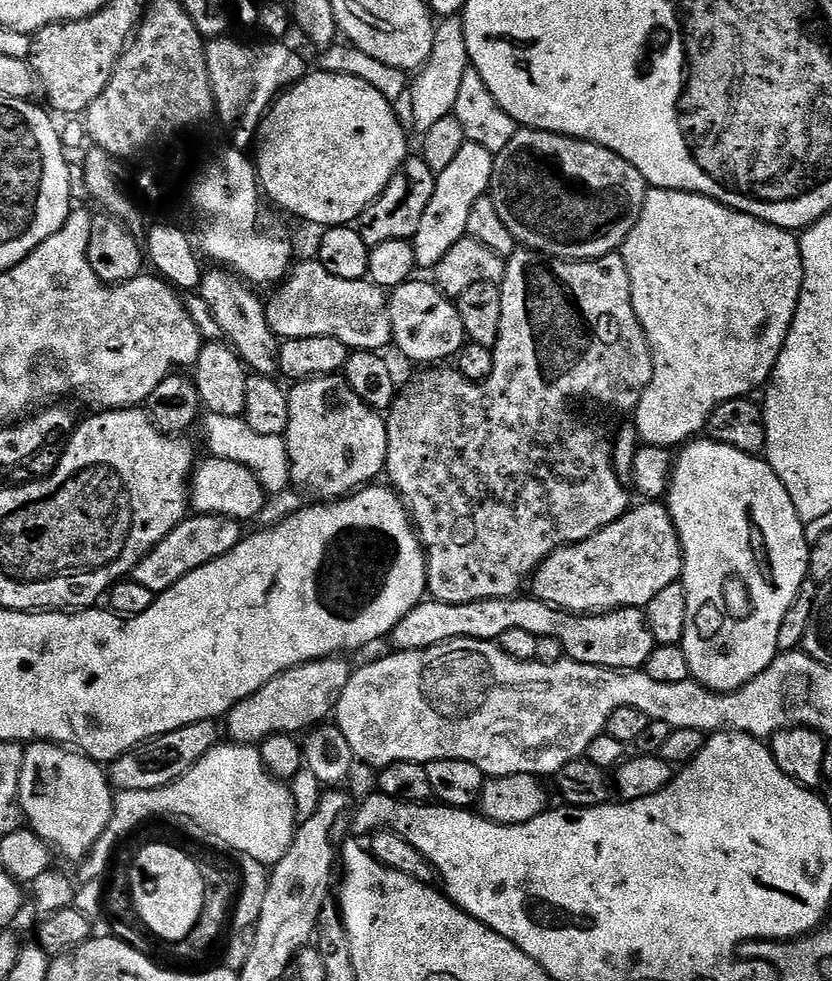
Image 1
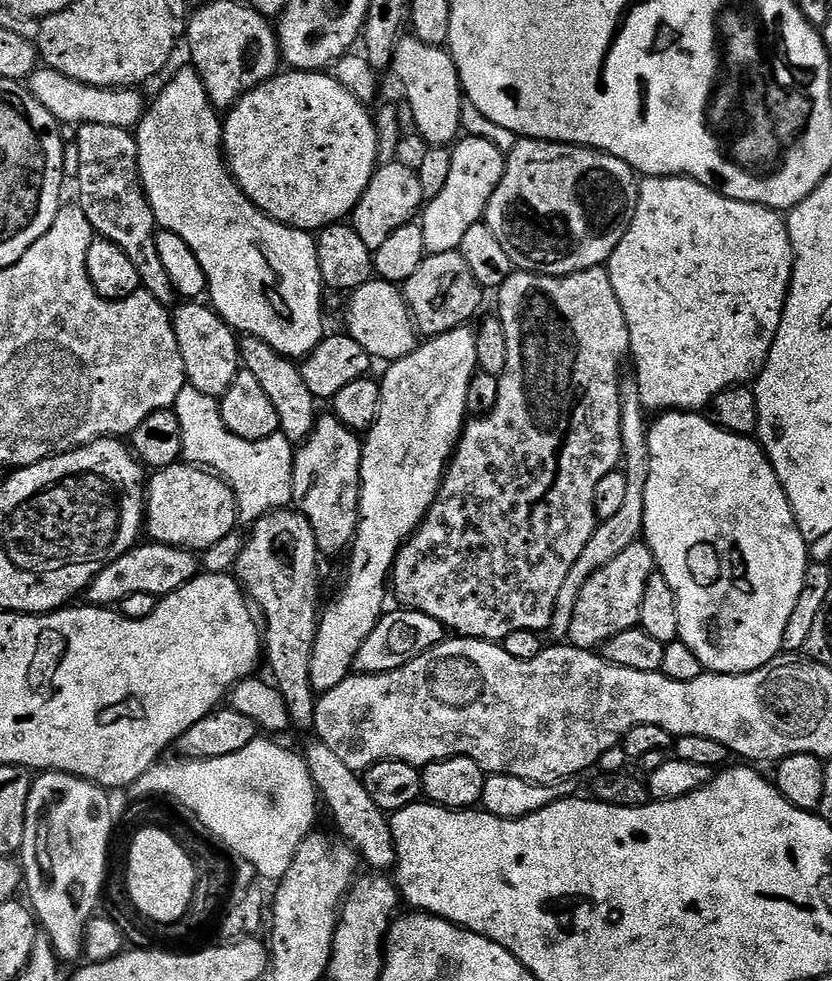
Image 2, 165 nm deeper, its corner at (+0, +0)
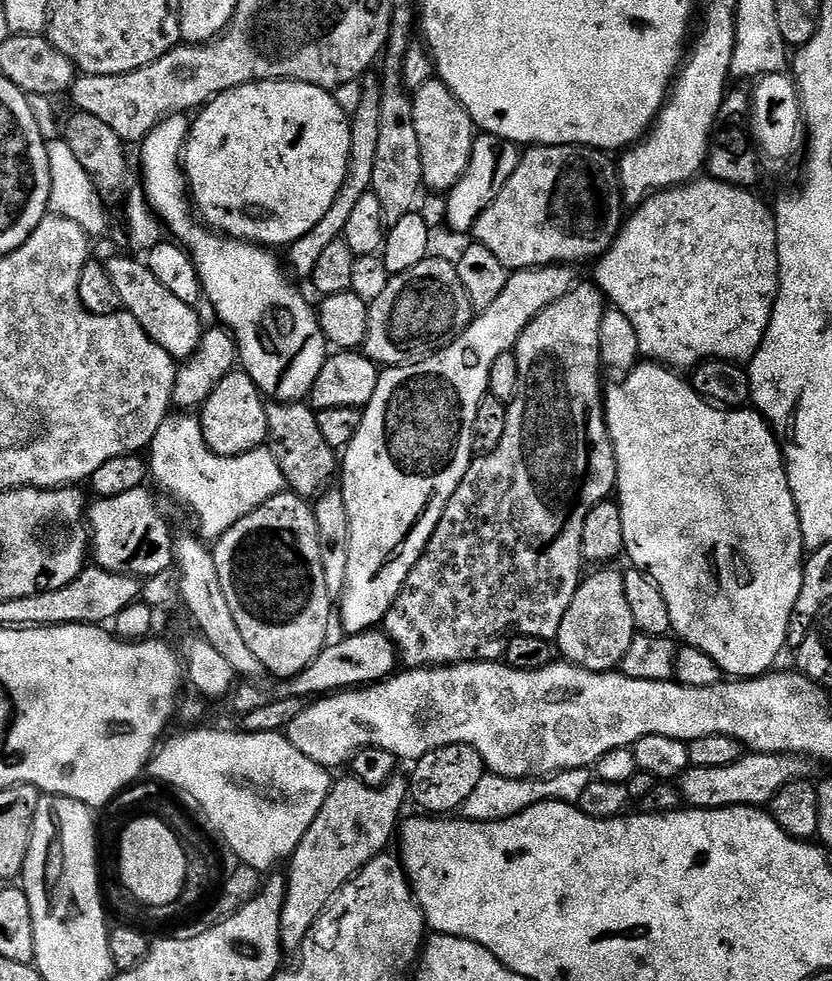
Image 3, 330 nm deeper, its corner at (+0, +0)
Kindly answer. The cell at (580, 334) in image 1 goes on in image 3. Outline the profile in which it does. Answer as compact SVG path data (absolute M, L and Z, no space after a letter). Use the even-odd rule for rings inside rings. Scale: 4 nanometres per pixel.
M577 283L558 302L546 306L522 330L514 349L518 358L518 394L514 394L512 403L508 405L508 421L506 434L502 434L502 442L492 452L477 455L472 465L466 470L466 478L454 490L454 498L446 506L430 542L418 562L410 570L402 590L390 610L384 615L383 631L396 644L398 660L405 669L440 668L444 664L465 664L476 660L499 661L512 641L513 635L529 636L555 641L558 626L562 626L562 618L566 610L570 610L570 602L578 590L582 579L580 564L585 563L582 554L582 526L586 526L586 514L594 510L602 501L609 499L616 490L616 447L608 433L608 423L604 417L605 385L600 385L600 339L602 338L602 322L606 311L606 297L595 283Z

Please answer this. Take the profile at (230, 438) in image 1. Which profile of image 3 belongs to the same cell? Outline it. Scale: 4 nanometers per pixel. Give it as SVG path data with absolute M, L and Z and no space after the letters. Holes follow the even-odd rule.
M169 414L166 419L162 422L162 426L158 426L158 434L154 434L154 438L152 439L152 443L150 445L150 453L152 452L152 460L150 456L150 476L154 481L157 480L158 483L161 484L162 487L165 488L166 491L169 492L170 495L173 496L174 499L177 500L180 504L185 504L186 507L189 508L190 511L196 515L196 520L200 523L200 532L199 535L203 537L205 541L215 542L220 539L220 536L226 534L228 530L236 522L242 520L242 518L246 518L248 514L250 514L254 510L258 510L260 506L264 502L266 502L270 498L274 498L275 495L278 495L280 492L285 491L286 485L284 482L284 475L282 474L282 470L278 466L278 462L274 458L274 454L267 448L255 448L253 452L247 452L246 454L242 454L241 456L219 456L218 454L214 454L214 450L210 450L210 446L206 446L206 438L202 434L202 426L200 425L199 415L196 414Z

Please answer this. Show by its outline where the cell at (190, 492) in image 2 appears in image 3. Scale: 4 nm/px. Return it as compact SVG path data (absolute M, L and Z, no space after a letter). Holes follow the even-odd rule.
M147 487L130 490L129 493L115 495L114 498L101 497L91 503L88 510L90 546L97 567L107 572L122 573L137 578L154 578L160 573L168 572L174 564L176 538L172 536L169 522L160 515L160 508L153 494Z

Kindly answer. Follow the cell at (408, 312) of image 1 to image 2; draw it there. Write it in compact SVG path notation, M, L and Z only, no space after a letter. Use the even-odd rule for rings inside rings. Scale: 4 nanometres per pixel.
M374 278L358 286L347 297L347 335L362 346L377 361L391 362L406 358L418 346L418 329L412 321L412 311L404 303L403 291L397 285Z

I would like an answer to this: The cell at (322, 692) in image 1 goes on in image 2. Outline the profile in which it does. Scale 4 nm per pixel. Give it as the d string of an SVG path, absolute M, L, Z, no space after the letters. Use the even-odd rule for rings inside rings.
M465 326L425 339L409 356L391 361L387 368L388 373L382 376L380 385L378 418L362 440L364 453L360 467L360 525L356 527L356 538L350 545L352 561L348 564L348 577L336 601L328 609L323 609L314 638L309 670L310 682L316 694L334 690L334 686L353 675L358 650L362 642L370 638L370 630L374 630L385 611L384 588L386 592L400 545L406 544L408 538L416 533L438 494L444 472L448 469L448 461L456 452L468 416L466 390L470 386L470 378L478 370L475 331Z

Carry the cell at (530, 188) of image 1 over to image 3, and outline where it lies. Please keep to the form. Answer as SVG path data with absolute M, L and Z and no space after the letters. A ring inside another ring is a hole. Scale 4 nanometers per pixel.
M546 144L543 146L532 146L521 155L518 162L518 170L510 174L510 182L502 186L502 194L492 200L492 205L474 222L470 233L471 239L477 244L486 246L502 266L510 270L523 270L526 268L547 268L550 264L563 264L565 266L577 266L583 260L595 261L607 252L610 245L616 241L616 235L626 219L626 205L624 203L624 192L620 189L620 174L614 160L611 160L607 151L599 148L582 148L575 144Z

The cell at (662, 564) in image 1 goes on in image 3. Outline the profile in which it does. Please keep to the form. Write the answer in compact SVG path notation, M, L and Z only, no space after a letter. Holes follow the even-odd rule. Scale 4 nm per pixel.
M604 566L593 571L596 572L593 576L585 575L581 579L554 641L559 655L567 663L591 672L619 669L622 658L626 658L626 650L630 650L630 642L638 635L634 614L630 614L630 605L626 602L624 572L614 569Z

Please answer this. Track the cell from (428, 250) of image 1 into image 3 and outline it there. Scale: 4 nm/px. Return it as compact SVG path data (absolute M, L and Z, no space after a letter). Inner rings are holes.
M487 134L477 135L472 144L472 157L466 166L466 174L462 174L462 178L446 196L447 227L458 232L471 233L474 222L492 205L492 200L498 198L498 194L502 194L502 186L510 182L510 174L518 170L521 155L521 149L506 138Z

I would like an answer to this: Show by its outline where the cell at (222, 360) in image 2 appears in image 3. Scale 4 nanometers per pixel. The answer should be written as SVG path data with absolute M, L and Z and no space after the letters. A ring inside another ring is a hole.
M116 256L112 261L107 261L106 267L114 288L118 290L121 309L138 318L138 326L142 326L142 330L146 330L146 334L150 334L150 338L158 342L158 346L162 346L162 350L166 350L173 360L190 360L206 331L205 325L200 325L197 309L181 302L175 294L170 294L170 290L166 290L166 286L154 278L143 259L131 260L128 256Z

